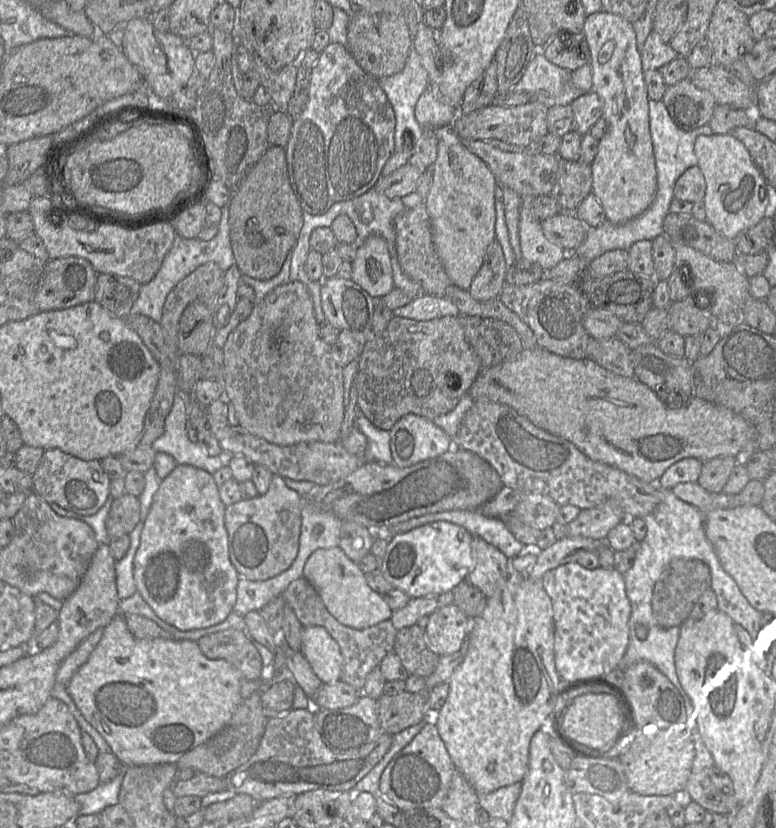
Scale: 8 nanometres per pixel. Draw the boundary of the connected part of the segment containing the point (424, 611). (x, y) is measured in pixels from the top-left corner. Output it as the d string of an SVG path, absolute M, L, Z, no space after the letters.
M452 591L437 595L420 598L410 598L407 605L395 610L390 618L393 626L400 630L412 626L425 616L436 610L453 603L454 595Z

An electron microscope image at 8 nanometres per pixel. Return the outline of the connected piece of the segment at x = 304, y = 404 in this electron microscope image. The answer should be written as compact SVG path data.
M288 281L274 288L254 305L249 317L229 333L222 351L223 391L234 406L239 426L281 446L303 441L333 443L340 440L345 413L343 367L335 361L331 345L319 335L319 323L306 284Z

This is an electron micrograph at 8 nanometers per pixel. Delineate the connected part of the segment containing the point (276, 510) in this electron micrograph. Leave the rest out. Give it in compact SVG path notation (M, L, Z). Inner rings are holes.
M273 475L267 492L226 506L229 557L240 577L267 580L287 570L299 550L303 497L287 487L284 478Z

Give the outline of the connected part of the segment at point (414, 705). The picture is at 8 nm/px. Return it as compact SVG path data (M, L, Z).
M405 691L397 695L382 695L377 704L382 732L392 736L428 718L426 693Z

